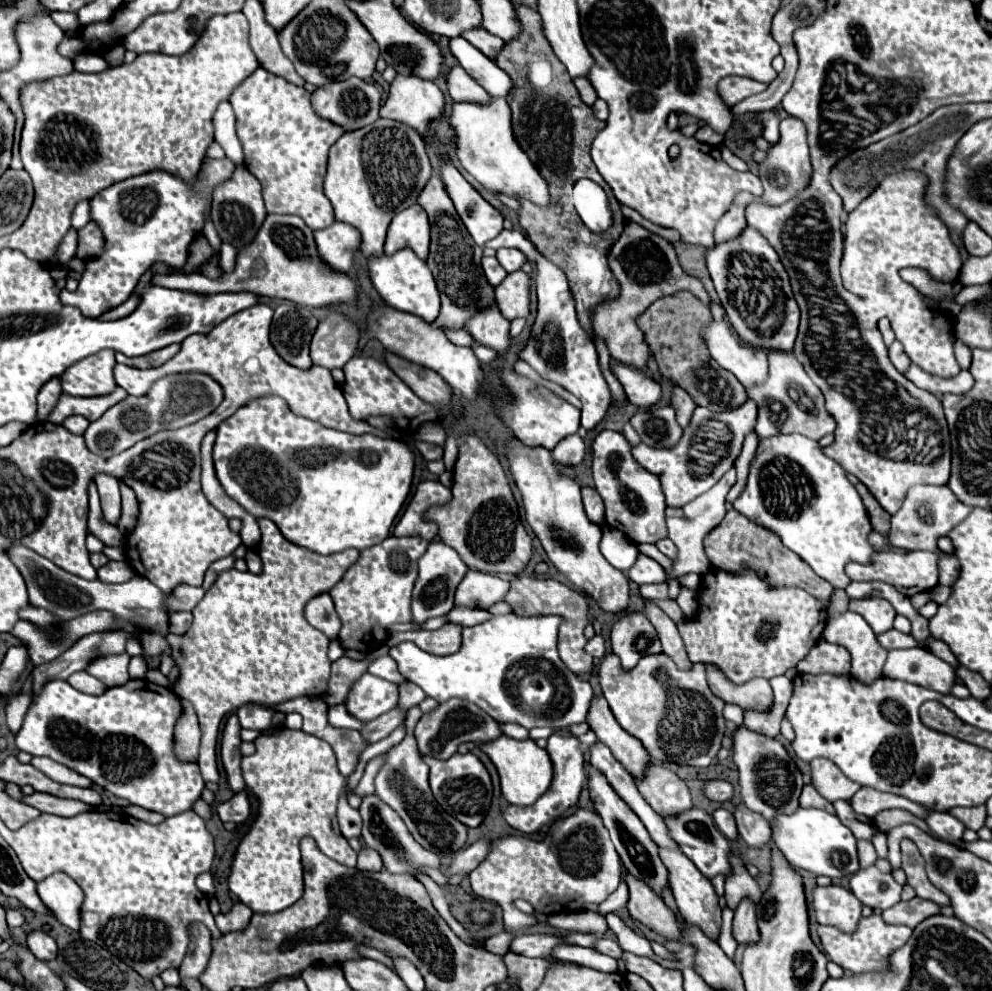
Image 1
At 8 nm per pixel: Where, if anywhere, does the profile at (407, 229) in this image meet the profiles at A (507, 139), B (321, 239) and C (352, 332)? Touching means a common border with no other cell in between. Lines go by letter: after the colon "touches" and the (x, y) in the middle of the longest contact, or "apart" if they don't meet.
A: apart
B: apart
C: apart

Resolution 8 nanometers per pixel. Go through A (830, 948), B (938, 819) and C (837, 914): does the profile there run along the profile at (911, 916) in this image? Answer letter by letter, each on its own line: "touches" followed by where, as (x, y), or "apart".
A: touches (892, 923)
B: apart
C: apart

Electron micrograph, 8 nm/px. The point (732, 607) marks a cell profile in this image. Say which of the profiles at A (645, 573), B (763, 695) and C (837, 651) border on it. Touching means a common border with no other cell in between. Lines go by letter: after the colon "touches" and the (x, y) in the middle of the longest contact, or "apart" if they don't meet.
A: apart
B: touches (733, 680)
C: touches (807, 652)

